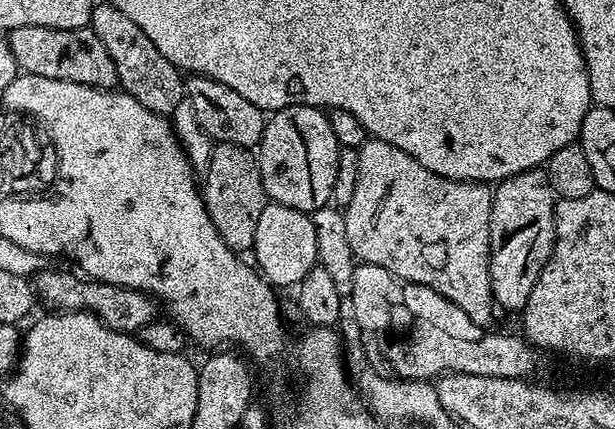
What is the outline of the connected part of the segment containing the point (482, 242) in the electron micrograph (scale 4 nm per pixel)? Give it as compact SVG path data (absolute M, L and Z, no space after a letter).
M370 138L357 151L358 158L358 182L354 184L354 198L350 198L348 207L343 209L346 218L346 235L350 242L350 250L356 255L357 261L362 264L382 266L382 270L390 270L401 282L409 285L416 284L420 288L433 288L438 294L442 294L452 304L457 304L463 312L476 324L488 326L494 313L494 301L490 288L490 210L492 209L493 189L484 182L470 180L451 180L442 174L434 174L434 170L426 170L422 162L410 158L406 150L398 150L398 146L390 146L390 142Z

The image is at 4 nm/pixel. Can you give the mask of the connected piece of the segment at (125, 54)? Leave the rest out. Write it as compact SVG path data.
M106 2L93 5L89 28L102 41L107 54L114 62L119 87L130 93L152 113L157 113L162 117L173 115L178 104L186 96L183 73L179 68L174 67L168 58L158 53L154 42L146 37L141 28L127 18L122 10Z

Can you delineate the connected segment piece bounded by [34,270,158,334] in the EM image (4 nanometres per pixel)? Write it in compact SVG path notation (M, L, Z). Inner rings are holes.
M41 270L34 277L34 291L41 301L53 304L56 310L71 310L74 312L91 312L110 330L139 333L141 328L151 324L158 316L158 304L153 297L145 292L138 292L114 286L102 284L99 280L85 278L83 275L71 276L68 272L47 272Z

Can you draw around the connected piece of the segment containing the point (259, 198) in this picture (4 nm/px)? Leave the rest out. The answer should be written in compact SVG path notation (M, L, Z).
M232 143L216 144L204 175L204 206L219 236L238 254L249 251L254 242L259 217L270 202L265 194L265 187L262 186L260 165L255 153L251 149L234 146Z

